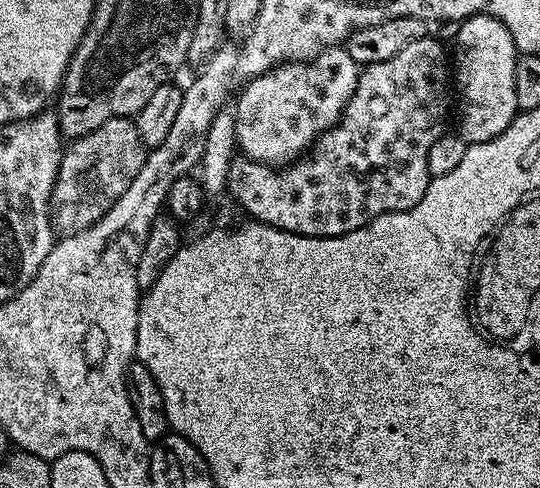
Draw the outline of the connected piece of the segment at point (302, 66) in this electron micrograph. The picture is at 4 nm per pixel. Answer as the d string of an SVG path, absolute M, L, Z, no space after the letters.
M345 46L324 47L309 61L280 63L262 75L257 75L241 88L237 96L238 107L234 112L234 137L236 147L247 159L271 165L289 165L303 153L310 150L314 143L328 129L332 129L341 119L348 101L358 84L360 64L352 61Z

